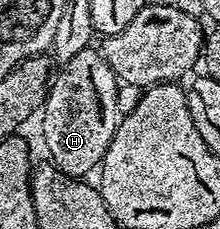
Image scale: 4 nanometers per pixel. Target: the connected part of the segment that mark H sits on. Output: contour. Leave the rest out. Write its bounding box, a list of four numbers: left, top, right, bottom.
[41,48,121,180]

